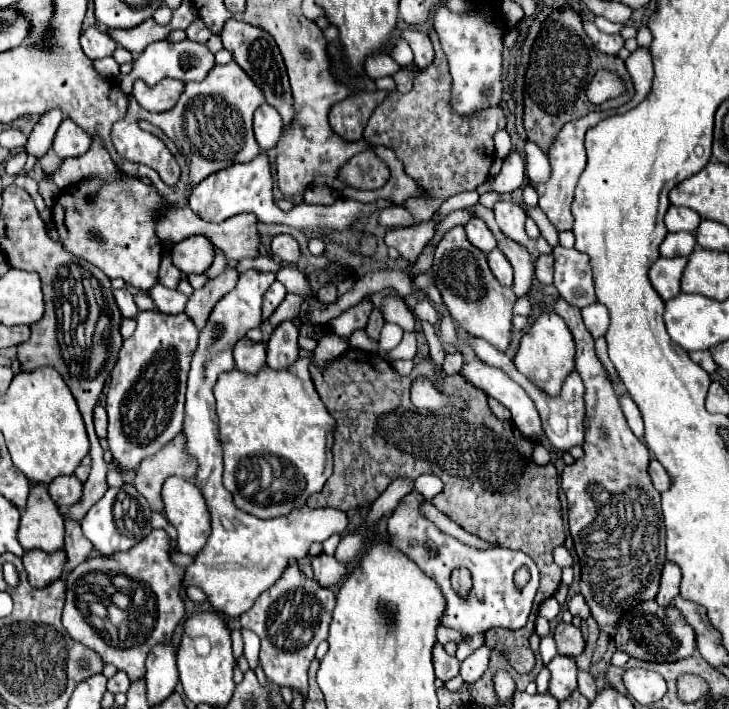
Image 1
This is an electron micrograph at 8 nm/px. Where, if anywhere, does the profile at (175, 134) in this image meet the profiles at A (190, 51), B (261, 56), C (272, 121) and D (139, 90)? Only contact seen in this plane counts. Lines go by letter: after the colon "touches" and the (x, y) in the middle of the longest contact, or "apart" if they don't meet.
A: touches (202, 79)
B: touches (251, 79)
C: touches (253, 127)
D: touches (157, 112)

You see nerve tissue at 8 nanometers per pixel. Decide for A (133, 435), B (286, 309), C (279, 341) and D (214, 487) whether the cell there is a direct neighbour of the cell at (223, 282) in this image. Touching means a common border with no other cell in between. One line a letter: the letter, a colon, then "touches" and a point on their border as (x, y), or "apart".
A: touches (191, 320)
B: apart
C: apart
D: touches (219, 299)

